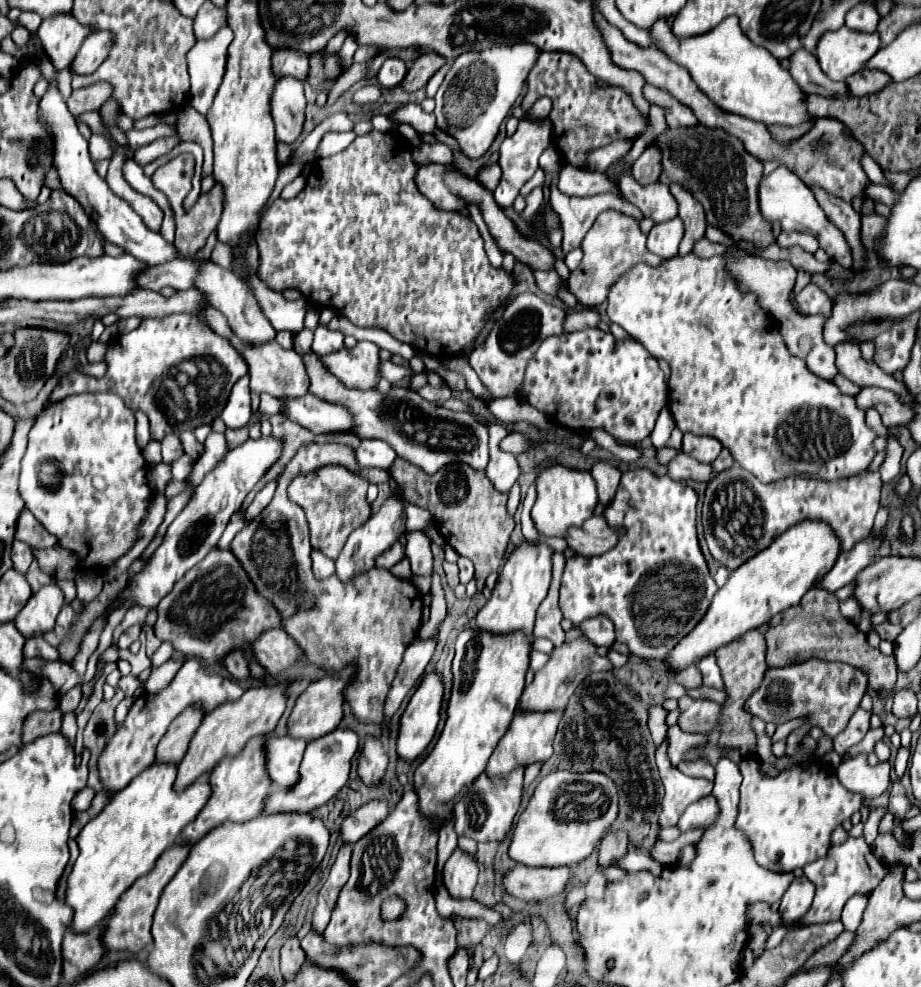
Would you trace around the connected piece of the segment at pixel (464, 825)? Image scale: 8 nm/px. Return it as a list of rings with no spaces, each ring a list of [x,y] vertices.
[[[514,771],[514,775],[508,775],[506,779],[486,779],[486,775],[480,775],[480,779],[474,781],[474,787],[456,803],[454,817],[458,815],[458,821],[454,825],[458,837],[466,835],[474,841],[502,841],[514,821],[514,815],[518,813],[520,807],[520,797],[522,797],[522,771]]]

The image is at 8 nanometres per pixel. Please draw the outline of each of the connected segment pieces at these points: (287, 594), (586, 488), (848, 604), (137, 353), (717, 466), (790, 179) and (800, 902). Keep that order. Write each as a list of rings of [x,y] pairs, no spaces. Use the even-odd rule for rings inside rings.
[[[304,443],[280,475],[270,505],[254,521],[246,523],[232,539],[230,549],[242,561],[258,591],[282,611],[284,631],[296,639],[310,663],[330,673],[354,665],[354,675],[344,689],[346,701],[358,721],[382,725],[392,681],[404,659],[404,651],[412,645],[422,625],[422,593],[412,581],[404,581],[382,567],[370,569],[366,575],[354,579],[354,583],[342,583],[336,575],[324,581],[314,577],[310,527],[304,509],[290,501],[288,485],[294,477],[308,475],[326,465],[342,465],[376,485],[390,479],[388,471],[360,467],[350,445]]]
[[[560,463],[540,469],[534,485],[536,485],[538,497],[532,507],[532,521],[538,529],[538,533],[546,535],[546,537],[564,537],[568,527],[582,525],[592,515],[592,511],[598,503],[596,481],[592,479],[592,475],[588,471],[564,467]]]
[[[852,597],[852,599],[844,601],[844,603],[840,603],[840,611],[842,611],[842,615],[844,615],[844,617],[854,619],[856,615],[860,615],[860,613],[862,613],[862,607],[860,607],[860,605],[856,605],[856,599]]]
[[[184,313],[170,315],[164,319],[144,319],[138,329],[130,331],[128,335],[126,333],[118,335],[116,343],[112,339],[112,343],[108,345],[106,363],[108,363],[108,371],[102,379],[91,378],[80,371],[66,373],[60,379],[60,385],[52,391],[50,401],[62,399],[72,393],[98,393],[98,391],[116,393],[124,399],[126,407],[130,407],[132,411],[144,411],[148,415],[150,433],[152,439],[156,441],[162,441],[168,433],[192,431],[202,423],[212,423],[222,413],[222,407],[226,405],[232,385],[242,375],[248,373],[248,365],[244,357],[226,337],[214,333],[206,323],[200,323],[198,317],[184,315]]]
[[[724,449],[724,451],[718,455],[718,459],[712,463],[712,467],[714,467],[716,473],[726,471],[726,469],[730,469],[732,465],[734,465],[734,457],[732,457],[732,453],[730,453],[728,449]]]
[[[778,167],[772,173],[764,175],[760,181],[760,187],[758,187],[758,199],[760,199],[762,217],[766,221],[770,221],[770,225],[780,225],[780,229],[784,233],[800,231],[800,233],[808,233],[808,235],[816,237],[820,247],[830,255],[830,259],[842,263],[842,267],[852,267],[852,255],[850,255],[844,235],[838,231],[838,227],[834,227],[828,221],[826,213],[814,199],[812,189],[802,179],[798,179],[798,175],[794,175],[790,169]]]
[[[796,877],[790,887],[786,889],[782,903],[780,903],[780,917],[784,923],[792,923],[804,917],[814,901],[814,885],[804,877]]]

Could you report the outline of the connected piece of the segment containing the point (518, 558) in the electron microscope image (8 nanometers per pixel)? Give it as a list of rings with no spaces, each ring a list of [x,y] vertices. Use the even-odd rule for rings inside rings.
[[[524,541],[516,551],[512,551],[500,569],[500,577],[492,591],[492,597],[476,615],[476,627],[492,635],[508,635],[512,631],[520,631],[532,637],[536,611],[550,587],[550,555],[552,551],[546,545],[542,545],[542,541],[538,545],[530,545]]]

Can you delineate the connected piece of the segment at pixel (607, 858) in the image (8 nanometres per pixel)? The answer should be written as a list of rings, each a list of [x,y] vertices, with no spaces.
[[[614,831],[602,839],[598,859],[602,867],[610,867],[616,865],[616,861],[620,861],[626,853],[628,853],[628,835],[624,831]]]

